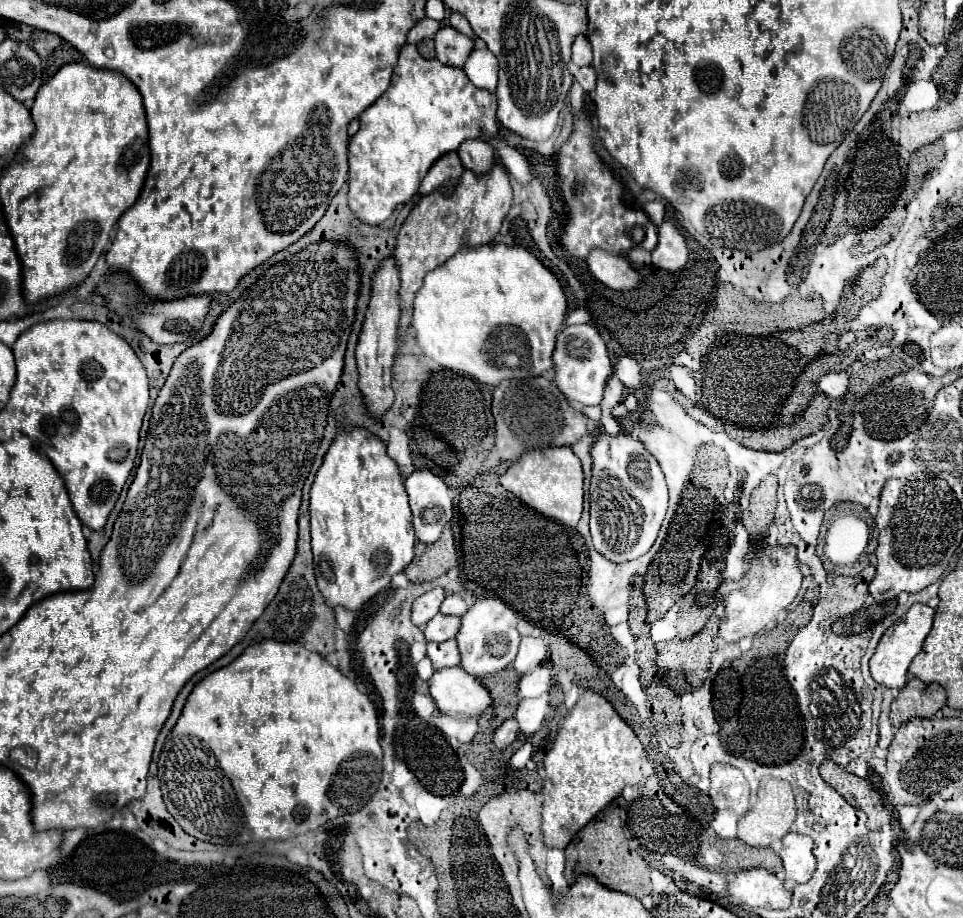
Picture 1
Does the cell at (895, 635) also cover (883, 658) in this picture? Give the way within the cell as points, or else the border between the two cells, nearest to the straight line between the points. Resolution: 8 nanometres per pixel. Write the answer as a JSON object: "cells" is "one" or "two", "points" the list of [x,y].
{"cells":"one","points":[[890,648]]}

